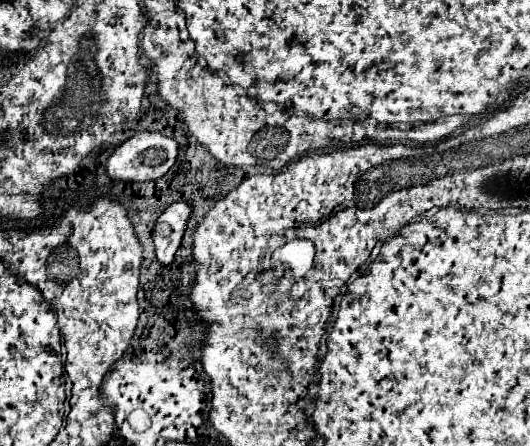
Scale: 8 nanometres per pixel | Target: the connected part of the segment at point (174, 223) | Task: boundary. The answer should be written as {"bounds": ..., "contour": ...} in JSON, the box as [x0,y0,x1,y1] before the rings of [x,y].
{"bounds":[152,201,194,265],"contour":[[[178,201],[178,203],[172,203],[158,217],[158,221],[154,225],[152,239],[154,239],[156,255],[158,255],[160,263],[164,263],[164,265],[172,263],[176,251],[180,249],[180,243],[186,233],[186,225],[188,225],[192,211],[194,209],[186,201]]]}

